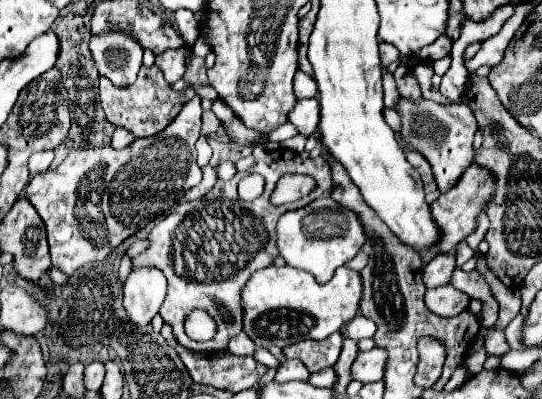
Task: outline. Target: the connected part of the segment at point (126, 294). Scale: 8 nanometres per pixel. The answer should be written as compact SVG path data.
M153 265L137 267L129 273L123 285L123 305L129 319L137 325L147 325L159 311L167 291L167 279Z

